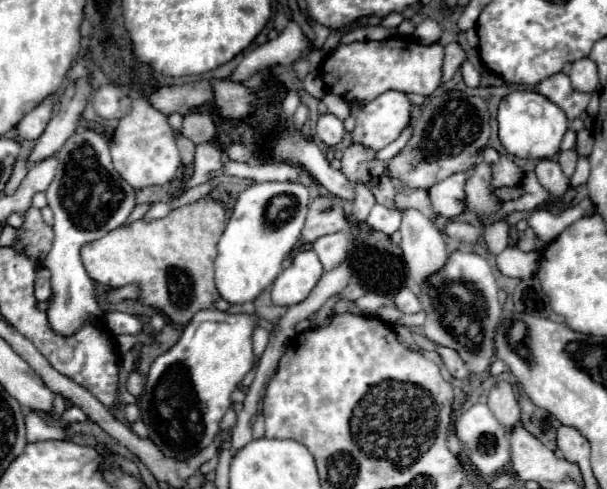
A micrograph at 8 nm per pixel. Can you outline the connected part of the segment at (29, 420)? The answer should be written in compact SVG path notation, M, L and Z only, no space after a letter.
M37 412L25 414L25 426L27 426L27 442L65 440L67 438L67 434L63 432L61 426L47 426Z

